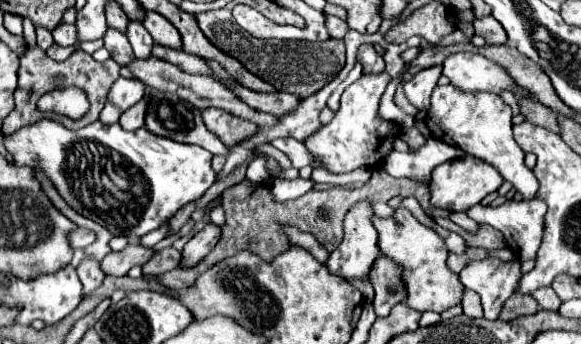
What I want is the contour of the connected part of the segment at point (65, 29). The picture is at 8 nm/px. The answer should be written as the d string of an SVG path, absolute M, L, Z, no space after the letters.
M60 24L52 30L52 34L54 34L54 42L60 46L76 46L78 44L74 24Z

